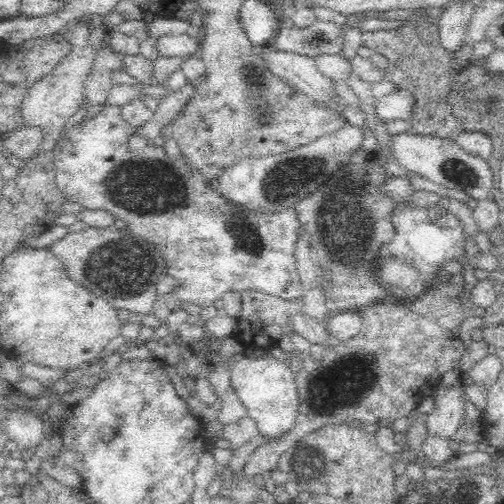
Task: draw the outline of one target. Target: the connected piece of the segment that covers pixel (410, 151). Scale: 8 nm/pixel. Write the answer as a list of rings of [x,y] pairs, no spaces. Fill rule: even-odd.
[[[396,134],[390,145],[392,145],[392,153],[398,160],[399,166],[424,176],[424,178],[428,178],[440,186],[452,188],[452,190],[462,190],[470,198],[473,198],[473,203],[496,195],[497,180],[487,159],[476,156],[470,151],[466,152],[450,138]]]

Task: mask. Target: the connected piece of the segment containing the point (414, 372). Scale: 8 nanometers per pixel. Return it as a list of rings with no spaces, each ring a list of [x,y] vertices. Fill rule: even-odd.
[[[456,271],[450,280],[438,280],[428,292],[432,298],[432,304],[428,302],[426,294],[422,293],[418,298],[407,299],[405,304],[397,302],[385,304],[376,303],[368,305],[359,313],[361,315],[361,328],[352,340],[344,342],[334,342],[322,353],[320,358],[314,359],[309,352],[298,352],[293,350],[285,352],[290,371],[294,373],[294,380],[297,384],[299,396],[299,412],[295,418],[292,428],[283,436],[267,440],[259,446],[250,456],[246,464],[242,466],[240,472],[236,472],[234,478],[244,477],[259,479],[264,471],[277,468],[280,455],[294,443],[299,443],[309,432],[315,431],[330,422],[344,422],[344,420],[356,420],[361,424],[380,425],[392,427],[398,418],[408,418],[409,414],[415,410],[425,398],[427,393],[422,393],[426,388],[424,384],[430,382],[438,376],[438,364],[436,358],[440,350],[436,346],[454,346],[454,369],[458,369],[462,355],[466,346],[458,338],[458,330],[462,320],[470,314],[464,306],[460,295],[464,289],[463,274]]]

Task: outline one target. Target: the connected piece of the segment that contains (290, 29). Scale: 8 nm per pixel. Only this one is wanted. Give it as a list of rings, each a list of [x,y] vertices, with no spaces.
[[[316,18],[307,27],[296,27],[285,22],[264,46],[278,52],[301,54],[314,59],[322,54],[342,54],[344,34],[339,19],[327,22]]]

